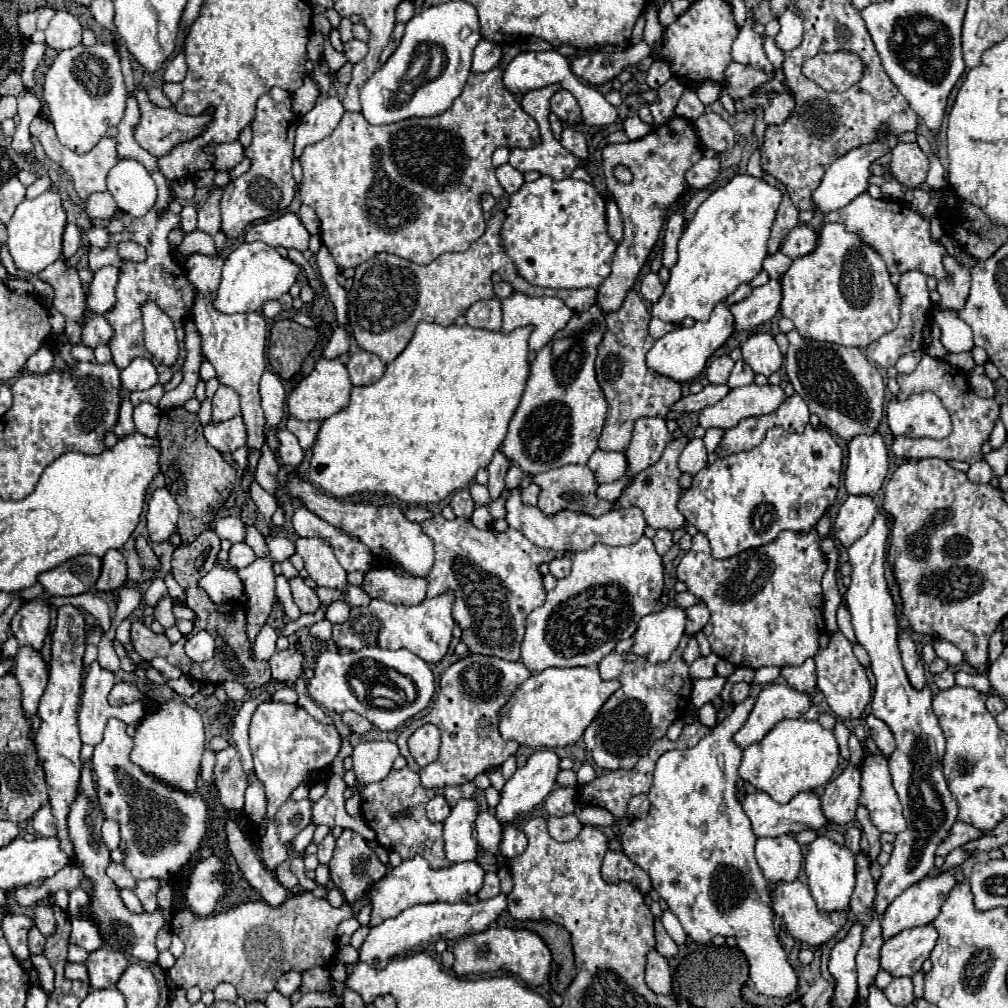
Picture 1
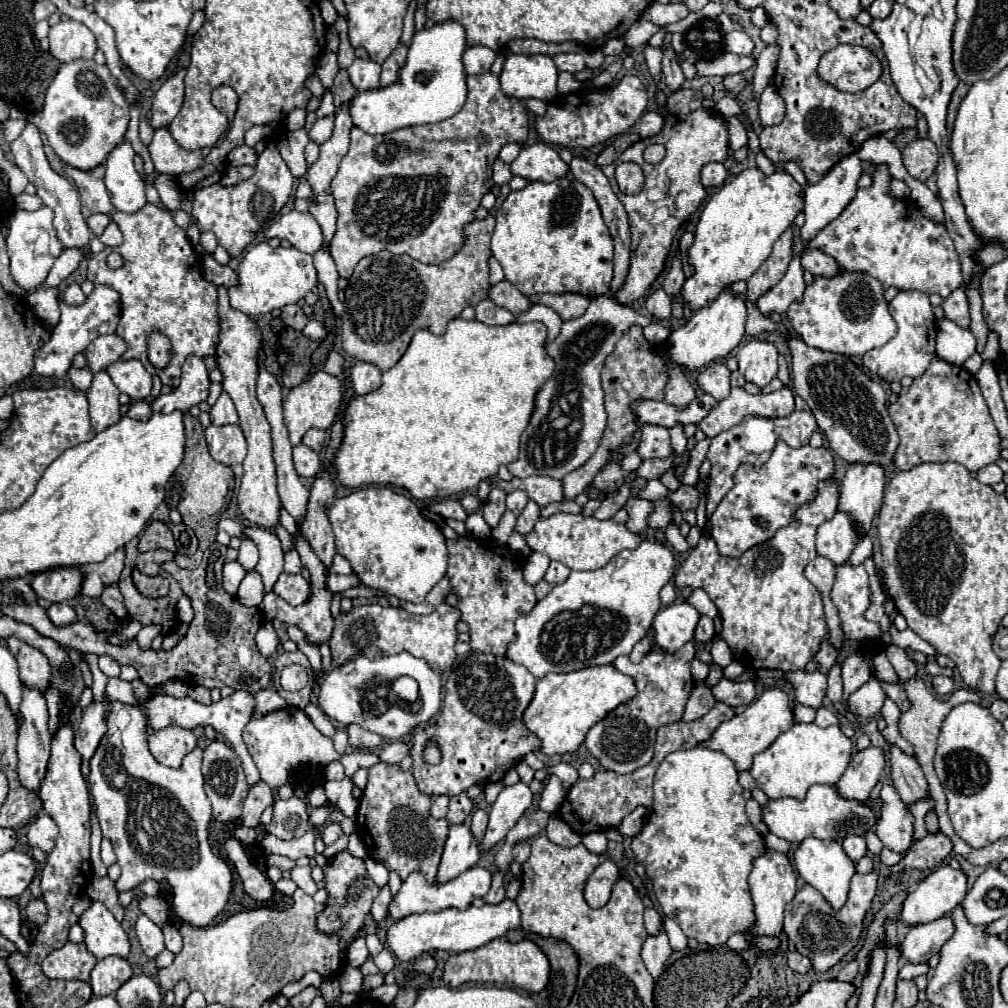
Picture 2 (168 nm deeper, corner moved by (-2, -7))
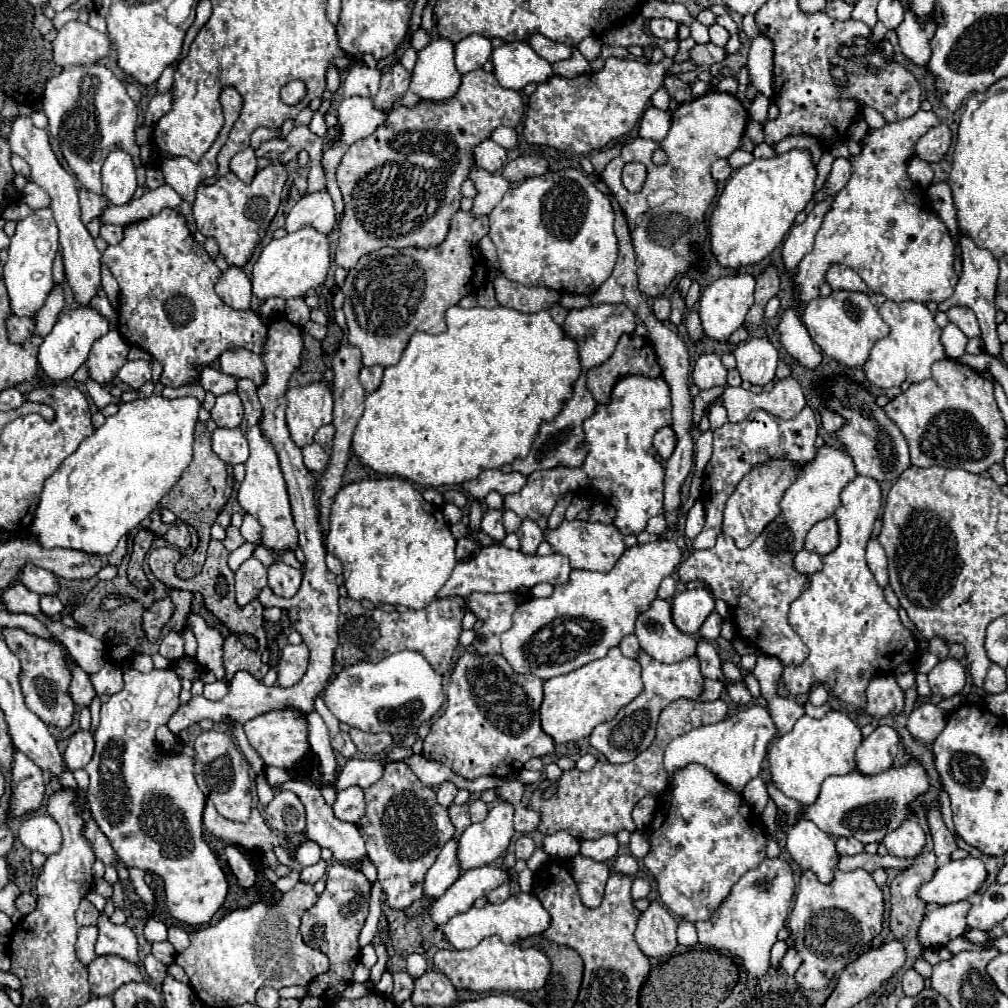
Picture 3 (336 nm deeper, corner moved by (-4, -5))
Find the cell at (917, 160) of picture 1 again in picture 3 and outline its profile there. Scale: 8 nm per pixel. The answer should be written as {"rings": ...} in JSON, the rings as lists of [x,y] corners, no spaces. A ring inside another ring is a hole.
{"rings":[[[940,123],[920,137],[920,141],[916,143],[916,155],[928,163],[942,161],[950,149],[950,143],[952,143],[952,131],[948,125]]]}

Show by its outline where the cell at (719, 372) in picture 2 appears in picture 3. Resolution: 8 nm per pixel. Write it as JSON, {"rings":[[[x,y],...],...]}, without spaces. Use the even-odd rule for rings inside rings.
{"rings":[[[702,355],[694,365],[692,381],[700,391],[710,389],[714,385],[726,385],[726,369],[720,361],[720,355]]]}

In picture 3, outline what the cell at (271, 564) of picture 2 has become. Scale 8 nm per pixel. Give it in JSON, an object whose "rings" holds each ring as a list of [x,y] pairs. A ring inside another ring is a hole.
{"rings":[[[244,515],[244,523],[242,523],[242,527],[240,527],[240,533],[242,533],[242,537],[246,539],[246,541],[250,541],[250,543],[260,543],[260,523],[252,517],[252,515]]]}

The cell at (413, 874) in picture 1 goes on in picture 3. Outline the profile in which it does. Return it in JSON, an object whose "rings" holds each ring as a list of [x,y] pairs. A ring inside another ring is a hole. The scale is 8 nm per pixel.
{"rings":[[[484,865],[462,873],[456,879],[456,883],[430,905],[428,911],[432,915],[432,921],[436,925],[444,925],[456,913],[468,911],[478,897],[486,897],[492,889],[500,887],[500,883],[506,881],[510,881],[510,873],[492,865]]]}

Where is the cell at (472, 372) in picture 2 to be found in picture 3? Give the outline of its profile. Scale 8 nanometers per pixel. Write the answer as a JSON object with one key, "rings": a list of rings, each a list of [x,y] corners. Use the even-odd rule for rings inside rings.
{"rings":[[[454,305],[446,311],[448,315],[448,329],[440,335],[426,335],[422,331],[416,331],[410,341],[408,347],[402,353],[402,359],[392,365],[386,367],[384,371],[384,379],[382,385],[366,395],[366,409],[362,419],[356,425],[354,431],[354,439],[352,439],[352,451],[360,457],[360,461],[368,467],[372,467],[374,471],[382,473],[382,475],[398,475],[402,479],[408,479],[412,483],[424,485],[424,487],[440,487],[440,485],[460,485],[464,481],[476,479],[484,469],[500,469],[504,463],[512,463],[516,457],[524,457],[530,447],[532,441],[540,429],[542,423],[554,421],[556,415],[560,413],[560,409],[564,407],[564,403],[568,401],[568,397],[572,397],[572,385],[574,381],[580,377],[582,367],[580,367],[580,359],[578,359],[578,345],[572,337],[566,335],[566,331],[562,329],[562,325],[554,323],[554,319],[550,317],[548,311],[540,311],[540,313],[520,313],[516,309],[510,307],[472,307],[472,309],[462,309],[460,305]]]}

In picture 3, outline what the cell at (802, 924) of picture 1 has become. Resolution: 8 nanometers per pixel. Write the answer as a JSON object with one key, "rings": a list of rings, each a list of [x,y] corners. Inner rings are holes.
{"rings":[[[834,869],[834,879],[830,883],[822,883],[822,881],[818,881],[816,873],[804,871],[800,885],[798,885],[794,909],[788,919],[790,935],[796,941],[794,949],[802,957],[802,965],[794,973],[796,983],[802,989],[816,989],[816,991],[824,989],[848,963],[856,961],[860,955],[864,955],[868,951],[872,939],[882,931],[882,923],[884,923],[884,897],[882,897],[880,887],[874,883],[874,879],[868,871],[864,871],[864,869],[854,869],[854,871]]]}

